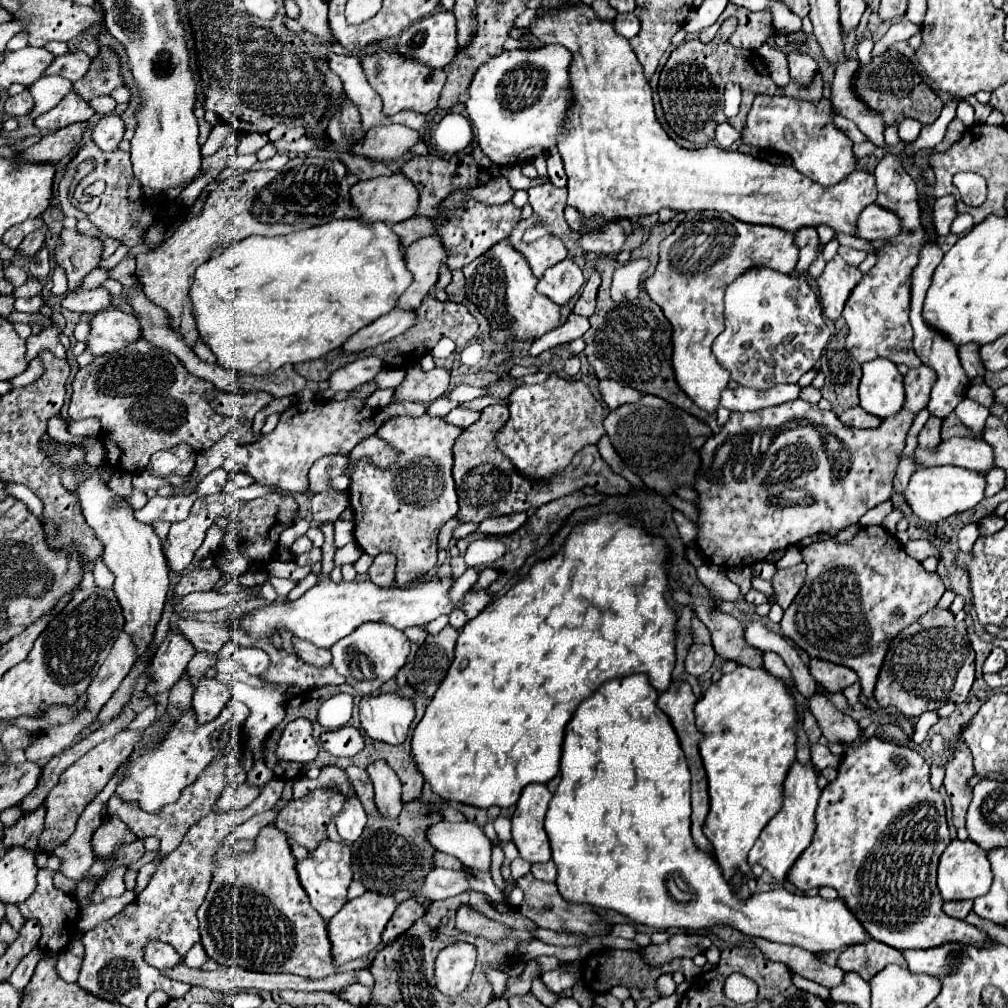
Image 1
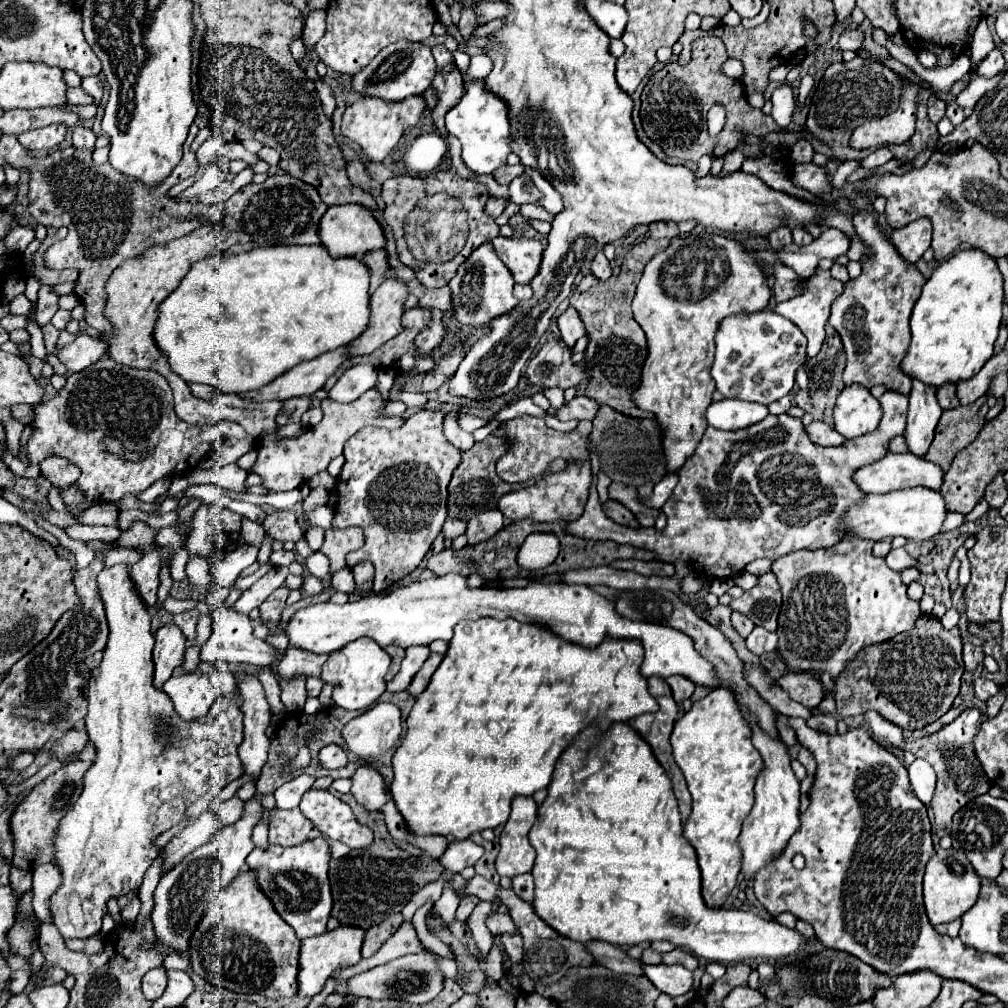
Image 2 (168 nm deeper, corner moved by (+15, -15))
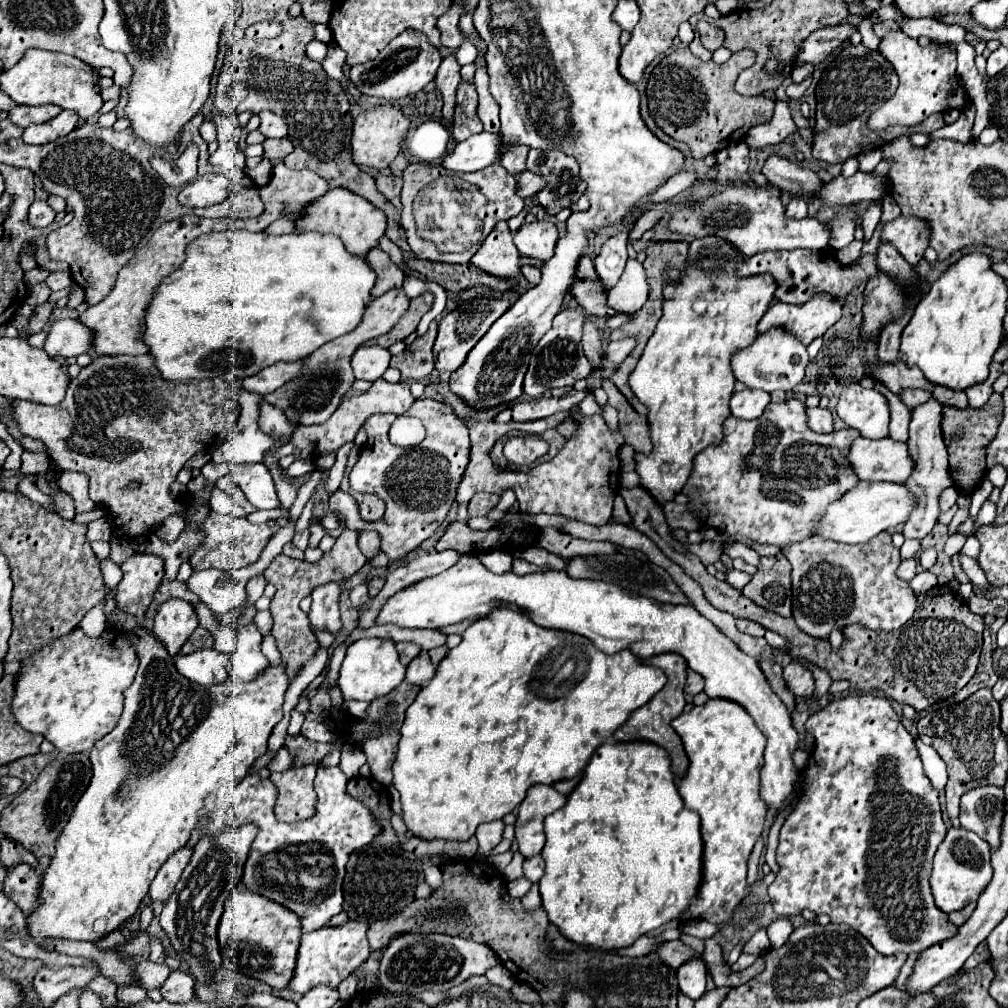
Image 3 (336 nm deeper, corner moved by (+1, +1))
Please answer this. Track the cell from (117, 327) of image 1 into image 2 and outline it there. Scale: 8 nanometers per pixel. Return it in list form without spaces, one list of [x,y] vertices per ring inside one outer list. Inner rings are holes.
[[[79,334],[71,344],[63,346],[59,352],[55,352],[55,356],[73,374],[73,372],[81,372],[87,366],[91,366],[93,362],[97,362],[101,356],[105,356],[105,352],[107,352],[107,344],[103,344],[99,338]]]

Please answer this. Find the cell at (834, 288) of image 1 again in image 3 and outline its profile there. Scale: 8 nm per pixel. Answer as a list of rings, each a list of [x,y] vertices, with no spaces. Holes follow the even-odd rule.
[[[819,292],[805,304],[775,302],[759,322],[757,332],[765,332],[771,324],[785,324],[803,340],[803,344],[811,344],[817,336],[823,336],[841,314],[843,302],[827,292]]]

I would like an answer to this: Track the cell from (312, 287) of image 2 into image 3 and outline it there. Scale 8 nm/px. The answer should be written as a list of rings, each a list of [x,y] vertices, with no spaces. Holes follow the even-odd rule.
[[[247,230],[203,234],[189,244],[183,266],[159,284],[155,300],[151,300],[151,308],[147,310],[143,342],[147,342],[155,356],[163,378],[185,382],[231,372],[237,378],[247,378],[279,360],[303,360],[329,340],[357,328],[373,298],[371,288],[375,278],[377,274],[367,260],[349,254],[333,234],[295,232],[271,236]]]

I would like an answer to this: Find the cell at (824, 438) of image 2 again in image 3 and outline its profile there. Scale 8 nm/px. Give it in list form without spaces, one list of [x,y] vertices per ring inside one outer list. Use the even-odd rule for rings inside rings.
[[[807,408],[807,418],[809,418],[809,428],[813,432],[821,432],[821,434],[827,434],[827,432],[833,432],[833,414],[827,410],[827,408]]]

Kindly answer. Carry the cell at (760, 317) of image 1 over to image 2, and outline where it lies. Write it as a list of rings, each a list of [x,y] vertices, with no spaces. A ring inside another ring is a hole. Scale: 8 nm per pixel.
[[[761,310],[755,314],[729,316],[717,330],[717,352],[711,368],[711,376],[717,390],[725,398],[737,398],[747,402],[769,404],[787,396],[795,386],[795,370],[805,362],[805,336],[801,330],[783,316]]]

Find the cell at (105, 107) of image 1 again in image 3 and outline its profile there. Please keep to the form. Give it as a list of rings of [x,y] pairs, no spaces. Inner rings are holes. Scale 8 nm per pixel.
[[[17,104],[13,110],[9,110],[9,118],[11,118],[11,122],[19,124],[21,128],[27,128],[29,124],[47,122],[59,112],[61,110],[55,104],[43,104],[43,106],[19,106]]]

